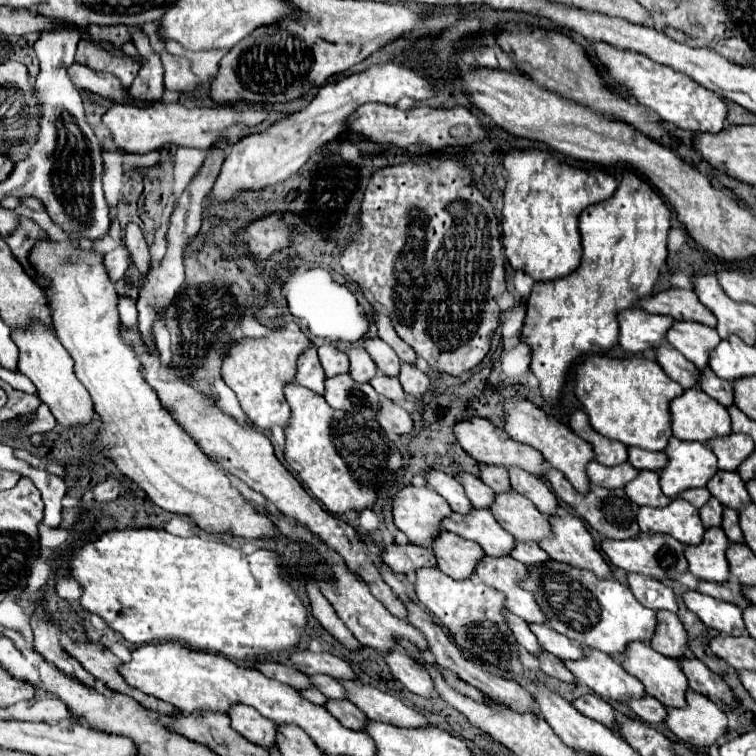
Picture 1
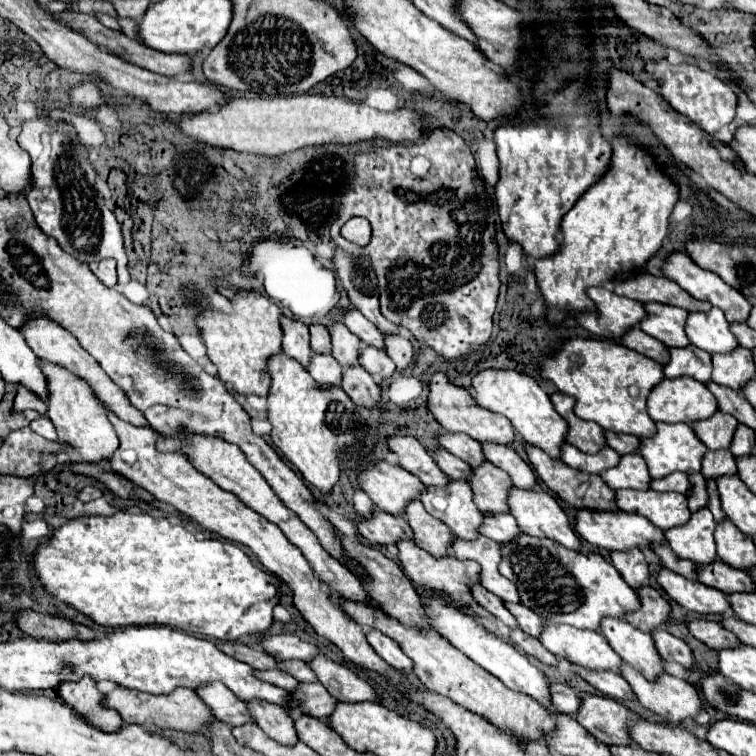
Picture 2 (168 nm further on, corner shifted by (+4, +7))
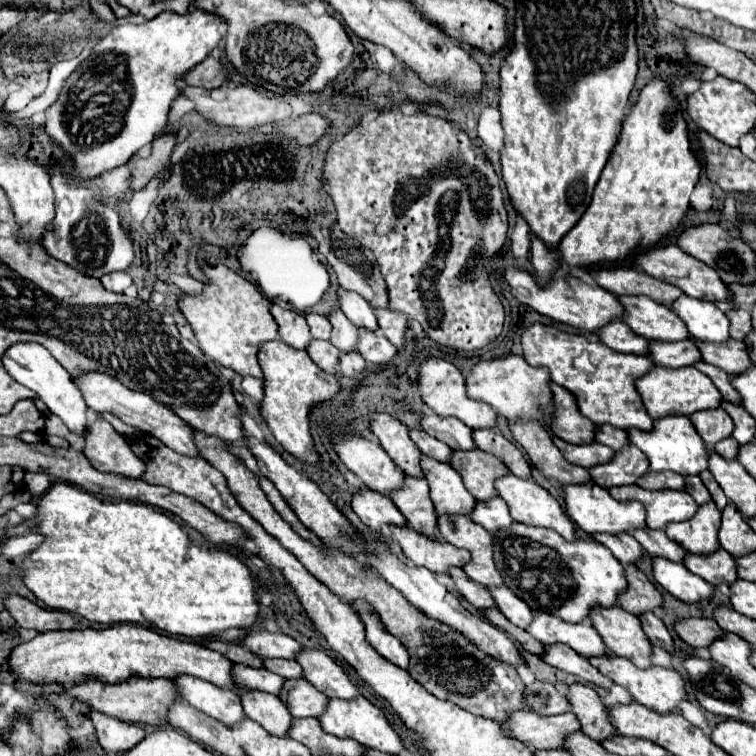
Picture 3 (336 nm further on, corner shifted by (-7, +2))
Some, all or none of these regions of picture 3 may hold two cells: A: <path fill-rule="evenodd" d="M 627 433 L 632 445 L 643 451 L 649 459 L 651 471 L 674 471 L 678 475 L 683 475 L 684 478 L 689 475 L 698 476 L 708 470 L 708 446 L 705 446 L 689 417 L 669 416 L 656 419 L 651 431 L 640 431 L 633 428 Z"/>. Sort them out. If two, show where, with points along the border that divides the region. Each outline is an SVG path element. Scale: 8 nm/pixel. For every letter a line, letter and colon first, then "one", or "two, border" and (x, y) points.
A: one

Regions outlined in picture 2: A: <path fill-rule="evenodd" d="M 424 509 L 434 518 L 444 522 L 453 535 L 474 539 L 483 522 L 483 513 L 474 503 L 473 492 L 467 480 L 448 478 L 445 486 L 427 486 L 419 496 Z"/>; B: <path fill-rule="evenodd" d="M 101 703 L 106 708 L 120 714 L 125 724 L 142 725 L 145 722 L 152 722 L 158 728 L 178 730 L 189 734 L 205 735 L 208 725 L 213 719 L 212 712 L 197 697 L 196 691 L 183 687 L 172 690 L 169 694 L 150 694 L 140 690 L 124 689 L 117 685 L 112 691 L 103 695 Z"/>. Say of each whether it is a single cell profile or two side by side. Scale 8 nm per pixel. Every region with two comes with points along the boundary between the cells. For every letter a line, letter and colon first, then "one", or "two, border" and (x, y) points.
A: one
B: one

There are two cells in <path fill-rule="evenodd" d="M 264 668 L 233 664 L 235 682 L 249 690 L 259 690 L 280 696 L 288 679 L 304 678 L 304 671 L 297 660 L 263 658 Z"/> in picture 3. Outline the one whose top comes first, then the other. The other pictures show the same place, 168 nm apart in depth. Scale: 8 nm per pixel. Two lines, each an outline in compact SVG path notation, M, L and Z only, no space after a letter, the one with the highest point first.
M263 658L264 669L273 671L277 675L288 679L302 679L304 678L304 671L297 660L278 659L278 658Z
M233 664L232 675L236 683L249 690L259 690L277 696L280 696L286 682L285 678L273 673L273 671L240 664Z

